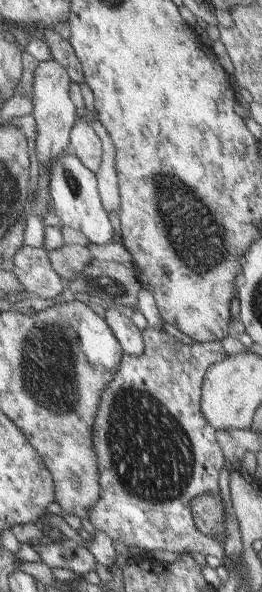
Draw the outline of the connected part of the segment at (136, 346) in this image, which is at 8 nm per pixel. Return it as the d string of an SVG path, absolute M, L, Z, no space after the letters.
M110 307L104 312L104 320L110 326L114 336L117 338L119 345L122 345L123 353L129 355L141 355L144 350L142 335L137 327L131 322L129 317Z

